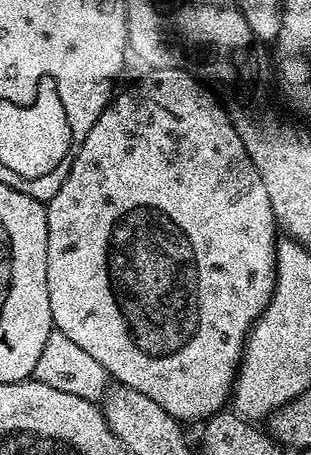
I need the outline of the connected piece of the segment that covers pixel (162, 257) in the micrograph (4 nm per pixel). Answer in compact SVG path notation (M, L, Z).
M154 69L145 74L137 85L113 96L94 127L90 127L90 135L86 135L82 147L78 147L78 155L62 187L58 187L58 191L46 202L46 287L50 315L55 332L78 343L82 351L97 354L113 382L128 385L154 399L158 407L181 423L200 423L221 412L227 401L229 404L248 333L272 298L276 286L278 226L270 207L270 195L266 195L262 178L258 171L254 171L254 163L250 163L250 155L246 155L246 147L242 147L242 139L238 139L238 131L234 131L234 123L228 118L228 110L218 100L217 94L207 84L181 69Z

